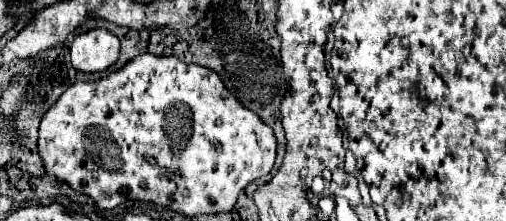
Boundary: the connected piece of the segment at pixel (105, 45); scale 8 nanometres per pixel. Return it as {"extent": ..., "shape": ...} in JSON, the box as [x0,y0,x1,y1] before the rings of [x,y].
{"extent":[70,29,120,73],"shape":[[[92,29],[82,33],[70,45],[72,67],[84,73],[106,71],[118,61],[120,41],[106,29]]]}

